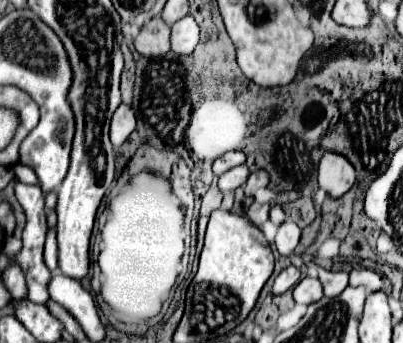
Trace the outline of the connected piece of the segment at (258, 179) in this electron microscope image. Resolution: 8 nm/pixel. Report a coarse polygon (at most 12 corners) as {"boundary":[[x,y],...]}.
{"boundary":[[255,171],[243,185],[245,195],[255,195],[257,189],[267,187],[265,171]]}

